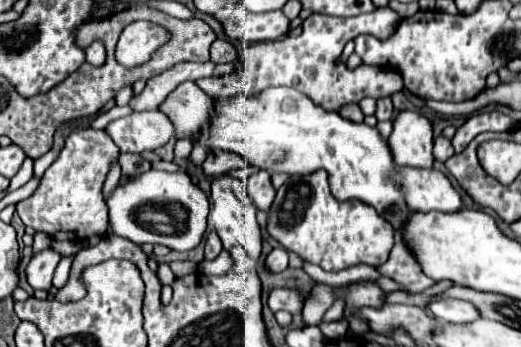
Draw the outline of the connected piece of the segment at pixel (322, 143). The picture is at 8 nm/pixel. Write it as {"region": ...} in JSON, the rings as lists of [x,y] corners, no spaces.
{"region":[[[288,87],[266,89],[254,99],[252,97],[230,97],[230,99],[214,99],[214,101],[216,101],[216,107],[214,107],[210,127],[204,133],[204,137],[198,139],[202,145],[240,153],[250,165],[266,169],[270,173],[284,171],[288,175],[306,175],[306,173],[324,169],[330,175],[330,187],[336,199],[340,201],[358,199],[362,203],[372,205],[380,217],[392,223],[396,231],[402,231],[410,215],[414,213],[404,201],[402,187],[396,183],[398,167],[394,163],[392,149],[388,147],[386,139],[380,135],[376,127],[368,127],[366,123],[352,123],[340,117],[340,113],[324,111],[322,107],[316,107],[304,93],[296,89],[288,89]]]}

